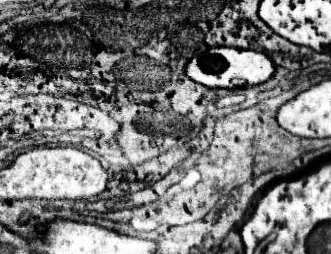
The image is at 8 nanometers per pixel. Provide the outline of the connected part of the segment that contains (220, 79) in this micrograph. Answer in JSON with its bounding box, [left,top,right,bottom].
[187,46,275,88]

